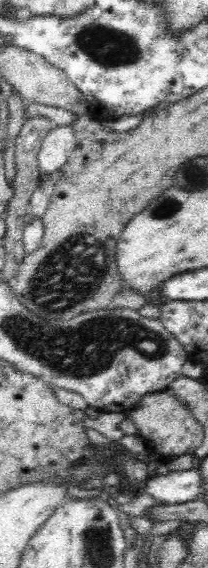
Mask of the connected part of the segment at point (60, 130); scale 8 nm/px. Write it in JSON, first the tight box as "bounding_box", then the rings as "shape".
{"bounding_box":[37,126,74,177],"shape":[[[60,126],[49,131],[43,138],[37,155],[37,167],[42,177],[61,171],[74,150],[73,131],[69,126]]]}

